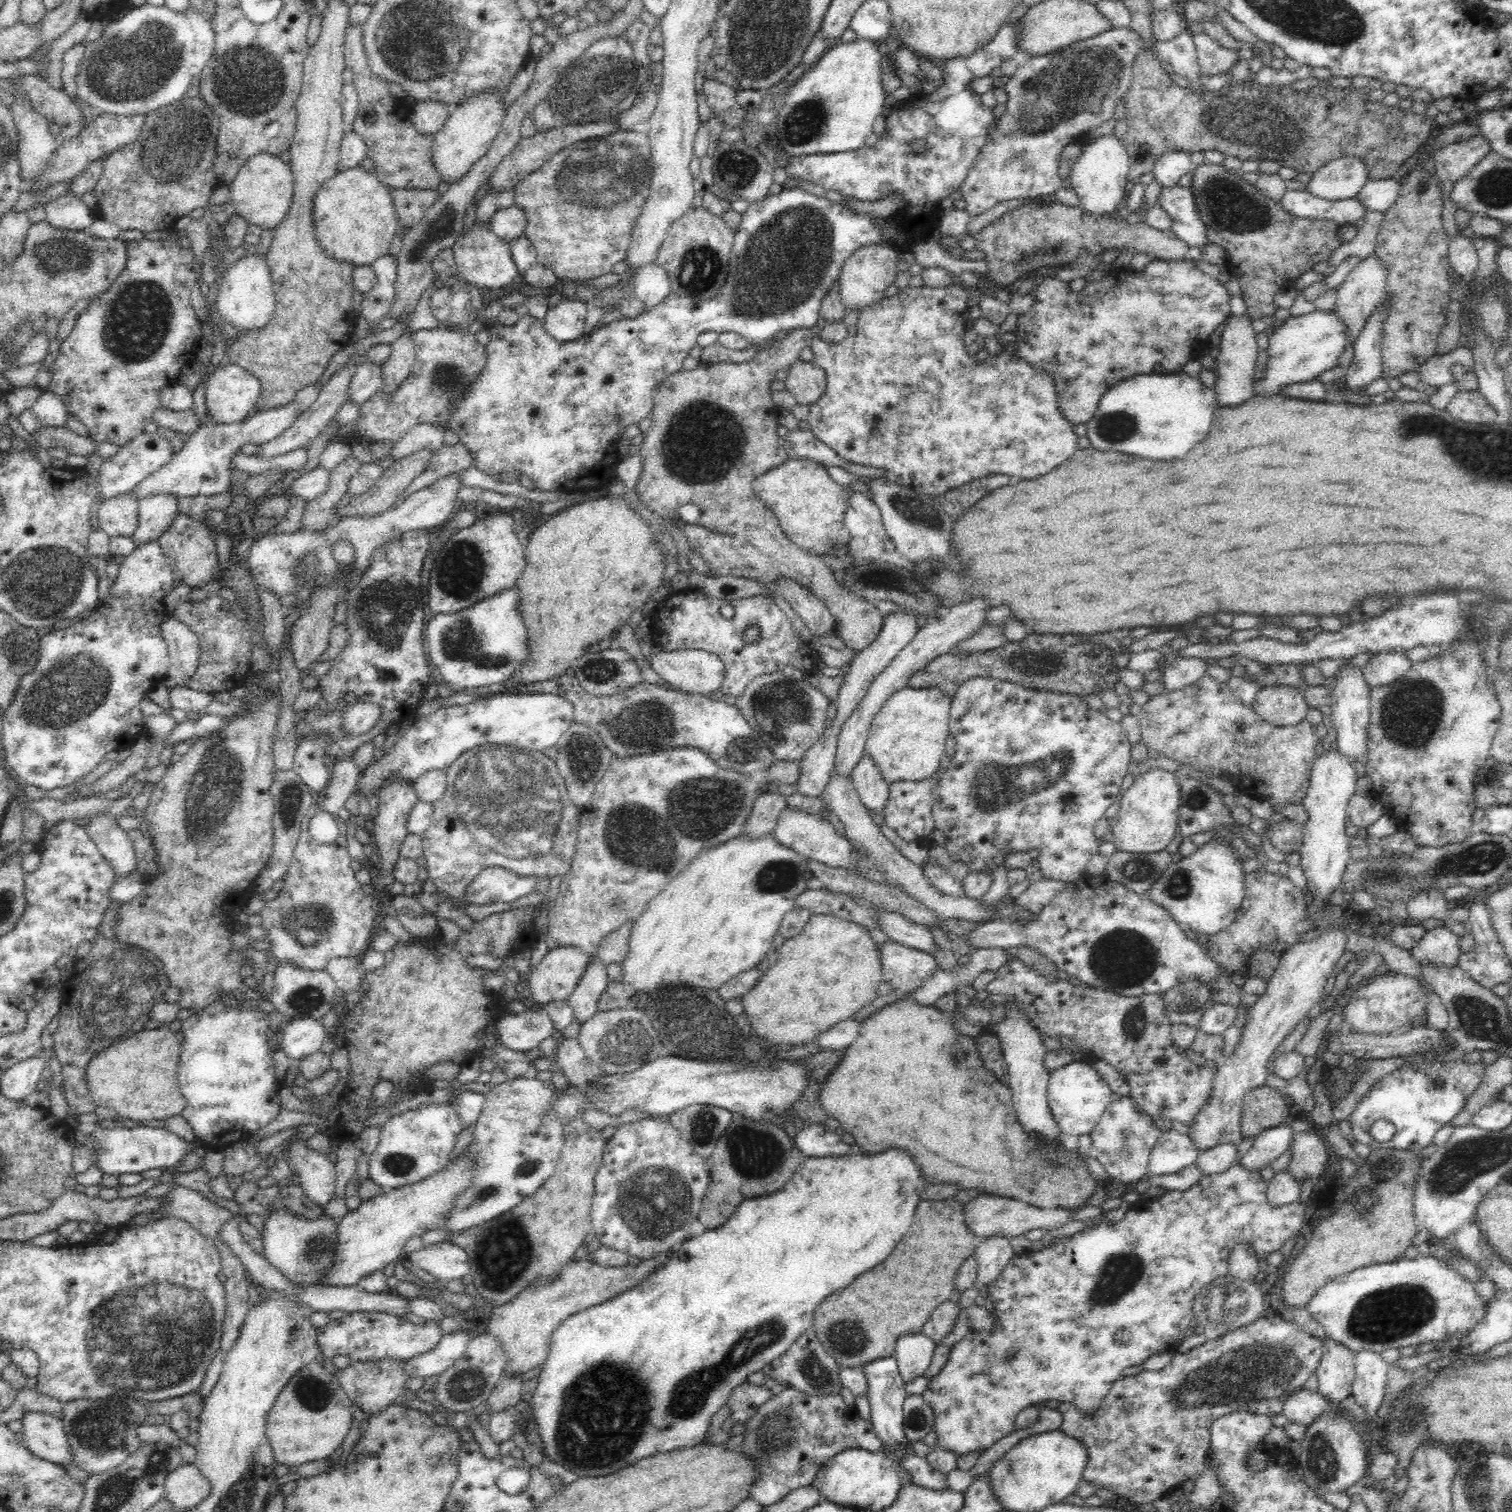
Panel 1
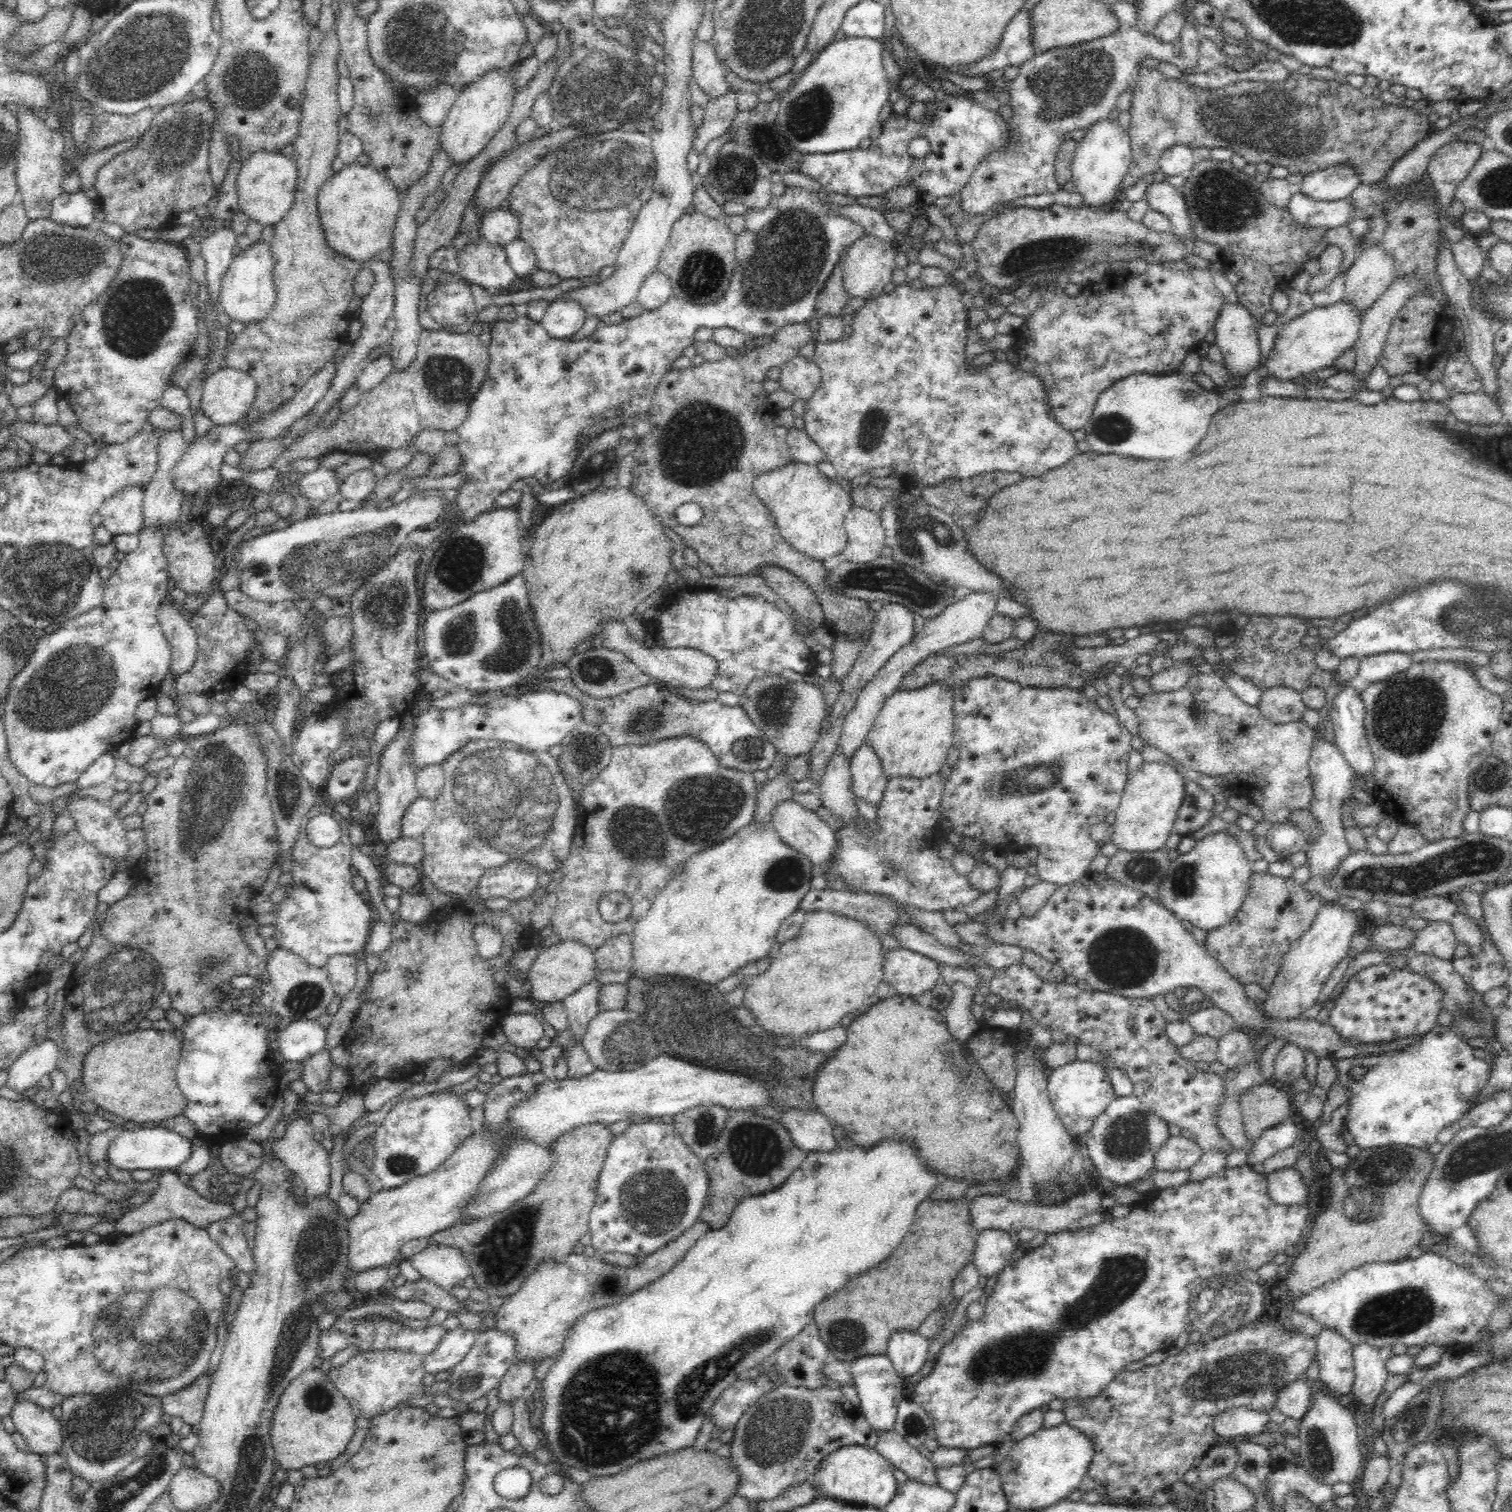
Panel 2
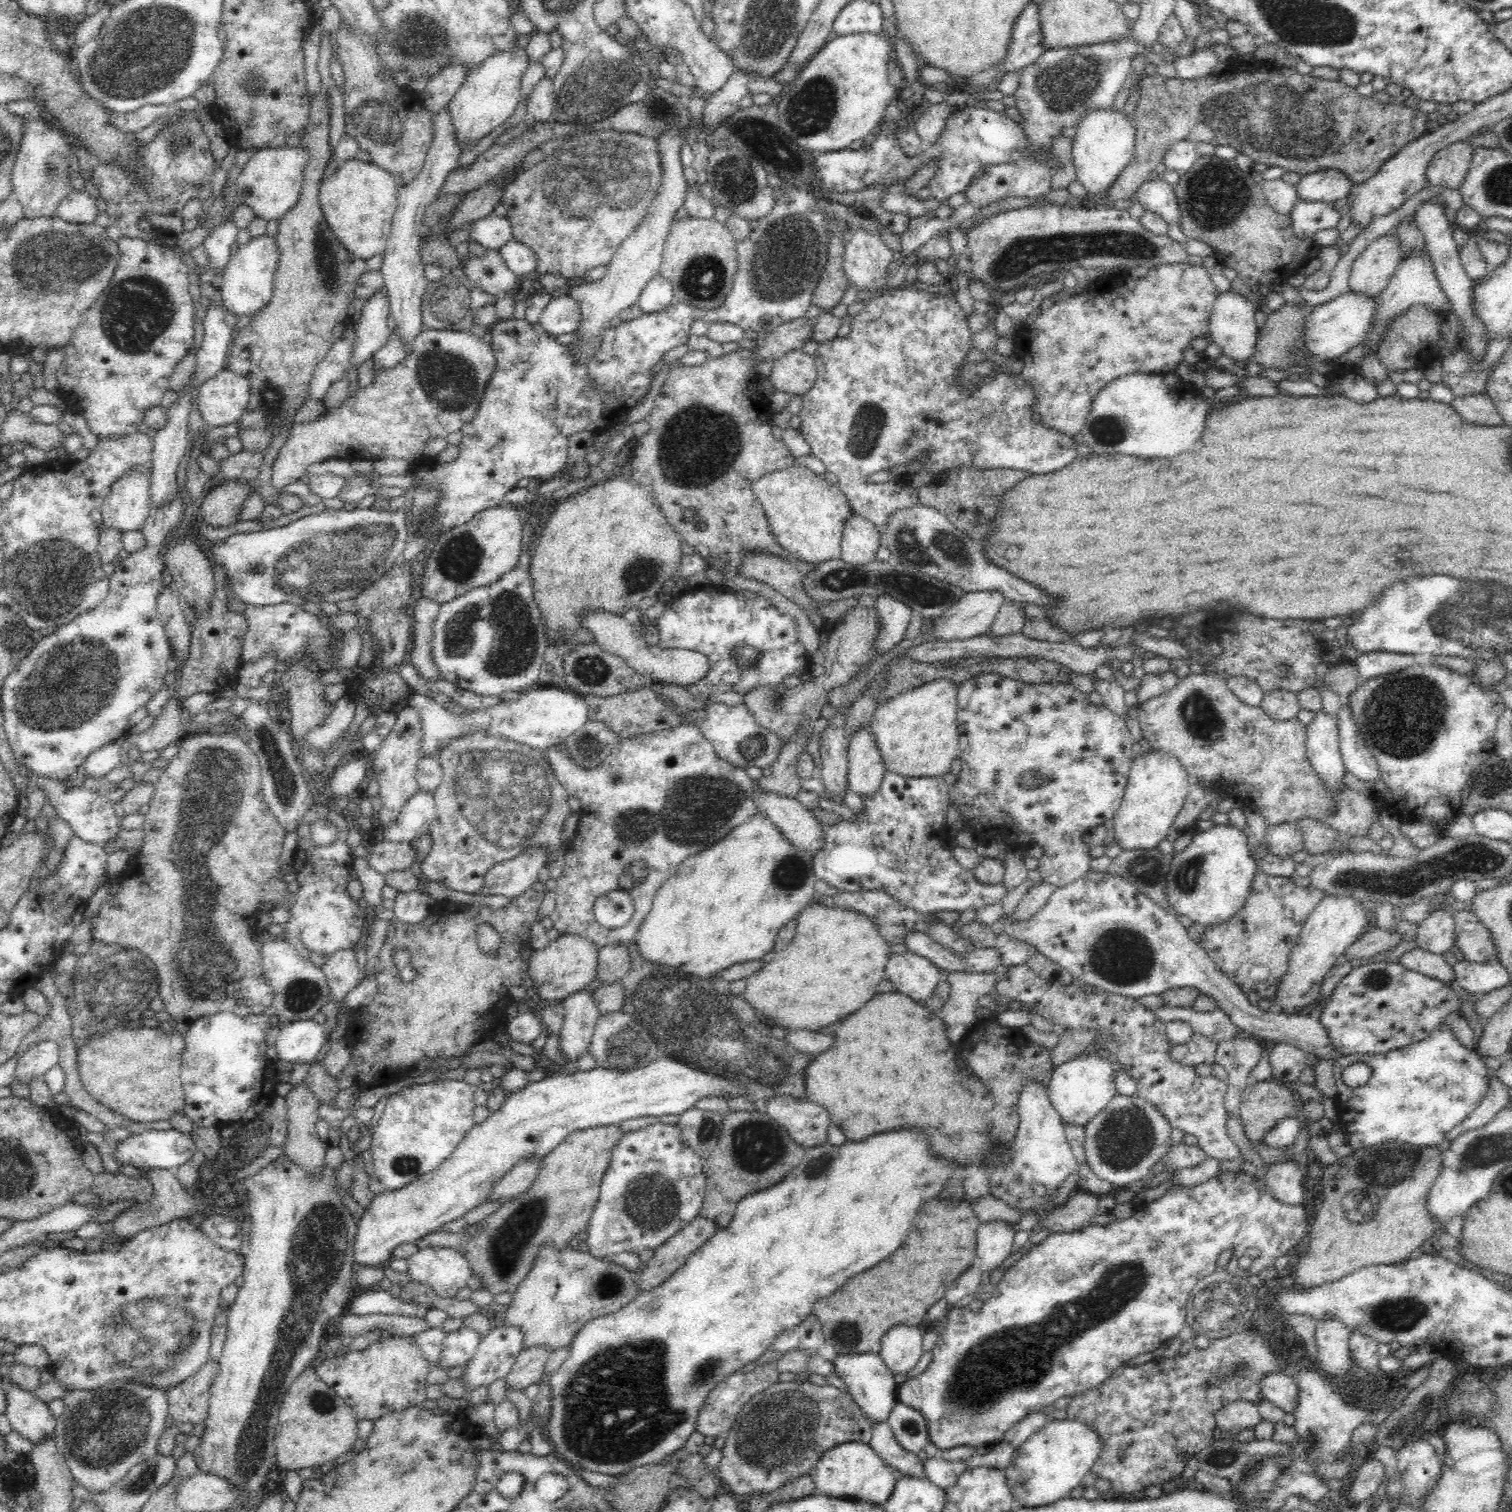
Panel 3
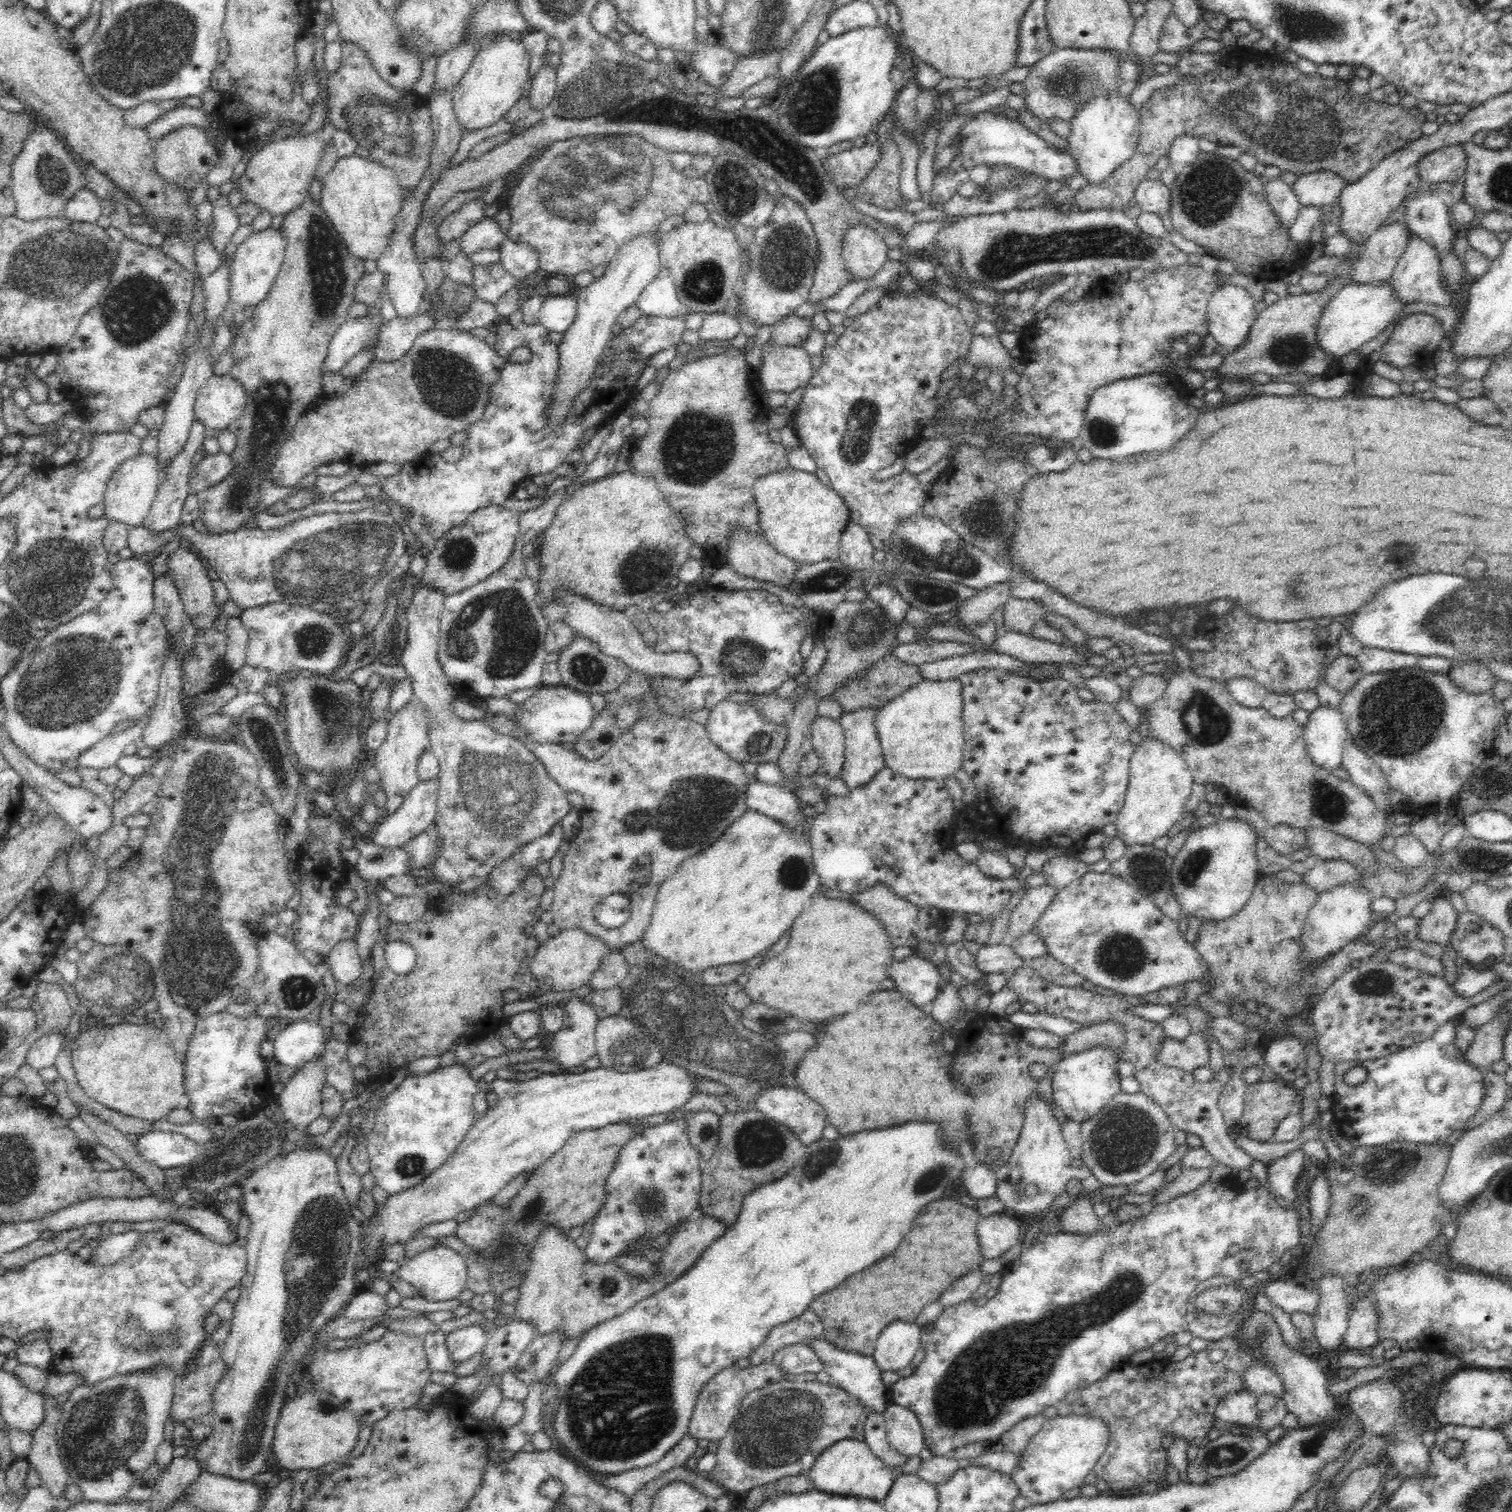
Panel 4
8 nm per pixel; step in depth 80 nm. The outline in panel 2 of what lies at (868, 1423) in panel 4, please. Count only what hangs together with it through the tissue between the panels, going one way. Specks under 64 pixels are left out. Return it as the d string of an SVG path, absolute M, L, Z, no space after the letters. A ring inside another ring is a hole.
M884 1430L884 1432L878 1432L878 1440L876 1440L874 1448L894 1468L905 1472L909 1479L924 1484L936 1485L936 1482L938 1482L933 1462L924 1457L919 1449L906 1443L906 1440L896 1431Z

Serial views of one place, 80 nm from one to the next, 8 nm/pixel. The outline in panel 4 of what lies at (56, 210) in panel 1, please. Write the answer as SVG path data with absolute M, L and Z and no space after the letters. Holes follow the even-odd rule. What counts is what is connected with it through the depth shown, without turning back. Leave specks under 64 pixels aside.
M84 186L66 203L62 216L81 223L96 223L101 213L101 198Z

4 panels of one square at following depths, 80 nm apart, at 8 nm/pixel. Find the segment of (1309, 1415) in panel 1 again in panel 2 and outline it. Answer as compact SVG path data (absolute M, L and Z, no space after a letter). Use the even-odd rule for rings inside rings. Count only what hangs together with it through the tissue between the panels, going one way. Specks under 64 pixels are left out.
M1304 1372L1302 1378L1292 1380L1286 1386L1282 1386L1276 1394L1274 1407L1286 1416L1300 1420L1307 1409L1310 1408L1313 1400L1313 1390L1310 1389L1309 1385L1311 1382L1309 1376Z

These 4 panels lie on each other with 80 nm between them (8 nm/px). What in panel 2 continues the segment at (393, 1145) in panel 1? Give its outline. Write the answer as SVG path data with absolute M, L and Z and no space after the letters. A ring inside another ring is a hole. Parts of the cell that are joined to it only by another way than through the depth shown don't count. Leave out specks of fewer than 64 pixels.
M449 1087L421 1097L402 1099L390 1106L373 1134L372 1145L375 1151L372 1172L384 1189L401 1187L413 1177L432 1172L466 1140L472 1131L472 1121L465 1093L457 1094Z

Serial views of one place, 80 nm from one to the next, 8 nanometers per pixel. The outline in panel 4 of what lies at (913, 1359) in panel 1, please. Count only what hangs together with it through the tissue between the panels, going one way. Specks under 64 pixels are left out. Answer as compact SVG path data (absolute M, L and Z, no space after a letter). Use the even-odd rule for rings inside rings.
M902 1320L890 1322L875 1341L872 1358L876 1367L895 1371L910 1364L920 1347L921 1328Z

